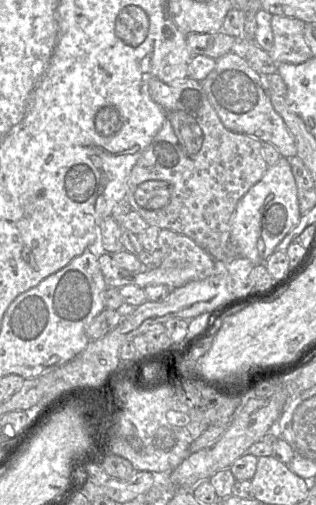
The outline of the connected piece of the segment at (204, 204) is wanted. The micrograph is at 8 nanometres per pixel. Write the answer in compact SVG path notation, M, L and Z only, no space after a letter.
M157 78L149 81L149 91L152 99L162 107L165 120L154 136L150 144L144 149L137 162L133 166L127 183L126 199L131 208L137 211L140 216L150 226L156 226L160 229L170 229L178 234L183 234L194 240L200 247L207 251L214 260L225 260L225 247L230 240L230 218L235 209L238 200L264 175L267 170L267 163L262 153L262 142L246 134L240 134L228 130L221 122L215 109L209 102L205 91L199 81L191 78L175 80L170 83L164 83Z

